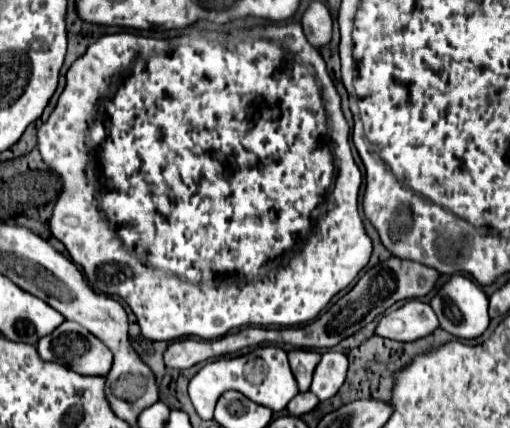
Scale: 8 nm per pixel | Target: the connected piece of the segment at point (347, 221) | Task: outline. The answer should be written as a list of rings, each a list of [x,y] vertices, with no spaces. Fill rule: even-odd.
[[[198,27],[191,28],[189,33],[186,35],[176,35],[176,37],[168,37],[168,39],[155,39],[146,38],[142,35],[136,35],[136,33],[112,33],[105,34],[96,41],[92,43],[86,53],[82,57],[78,57],[72,67],[68,69],[66,73],[66,87],[58,99],[58,105],[54,107],[52,115],[48,117],[46,123],[40,125],[38,129],[38,151],[42,155],[42,161],[54,171],[58,173],[58,177],[62,179],[62,191],[54,203],[54,211],[52,211],[52,217],[50,217],[50,233],[62,241],[72,257],[74,263],[78,263],[82,269],[84,269],[84,275],[90,283],[90,287],[98,293],[104,293],[104,295],[120,295],[128,307],[134,311],[136,315],[136,321],[140,323],[140,331],[146,339],[150,341],[174,341],[178,337],[188,337],[188,335],[196,335],[196,337],[202,337],[202,339],[218,339],[218,337],[224,337],[230,329],[238,329],[238,327],[248,327],[248,325],[256,325],[256,327],[262,327],[262,325],[302,325],[302,323],[308,323],[312,321],[326,305],[328,301],[342,289],[346,289],[354,277],[362,271],[362,267],[368,263],[370,255],[372,255],[372,239],[368,237],[366,233],[366,227],[360,219],[360,213],[358,213],[358,191],[362,184],[362,174],[359,167],[356,165],[355,161],[348,161],[348,165],[334,165],[334,145],[332,141],[344,141],[344,145],[350,145],[348,149],[348,157],[352,157],[351,144],[348,143],[348,123],[342,115],[342,109],[340,109],[340,101],[324,101],[322,103],[322,91],[320,91],[320,85],[316,83],[315,74],[310,70],[311,67],[316,69],[316,73],[324,71],[326,65],[324,65],[324,59],[320,51],[316,49],[316,53],[312,53],[312,49],[308,49],[308,41],[296,41],[296,45],[292,45],[292,41],[280,41],[280,45],[288,45],[288,49],[292,49],[292,53],[302,61],[296,61],[296,57],[290,57],[284,53],[284,49],[278,45],[278,41],[270,41],[270,39],[262,39],[262,37],[268,37],[264,35],[263,27],[254,27],[250,29],[242,30],[243,33],[224,33],[224,31],[214,31],[214,29],[198,29]],[[154,269],[156,271],[162,271],[162,273],[170,273],[174,277],[154,277]]]

